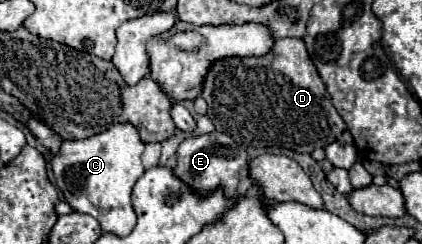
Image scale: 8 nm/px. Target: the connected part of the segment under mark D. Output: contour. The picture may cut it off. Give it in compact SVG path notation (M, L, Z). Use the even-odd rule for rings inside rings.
M277 39L271 53L263 57L229 57L217 61L205 77L201 97L209 105L207 117L213 121L215 129L229 135L243 147L283 147L297 153L313 153L313 149L327 147L337 141L347 129L331 103L325 83L319 77L303 39Z

